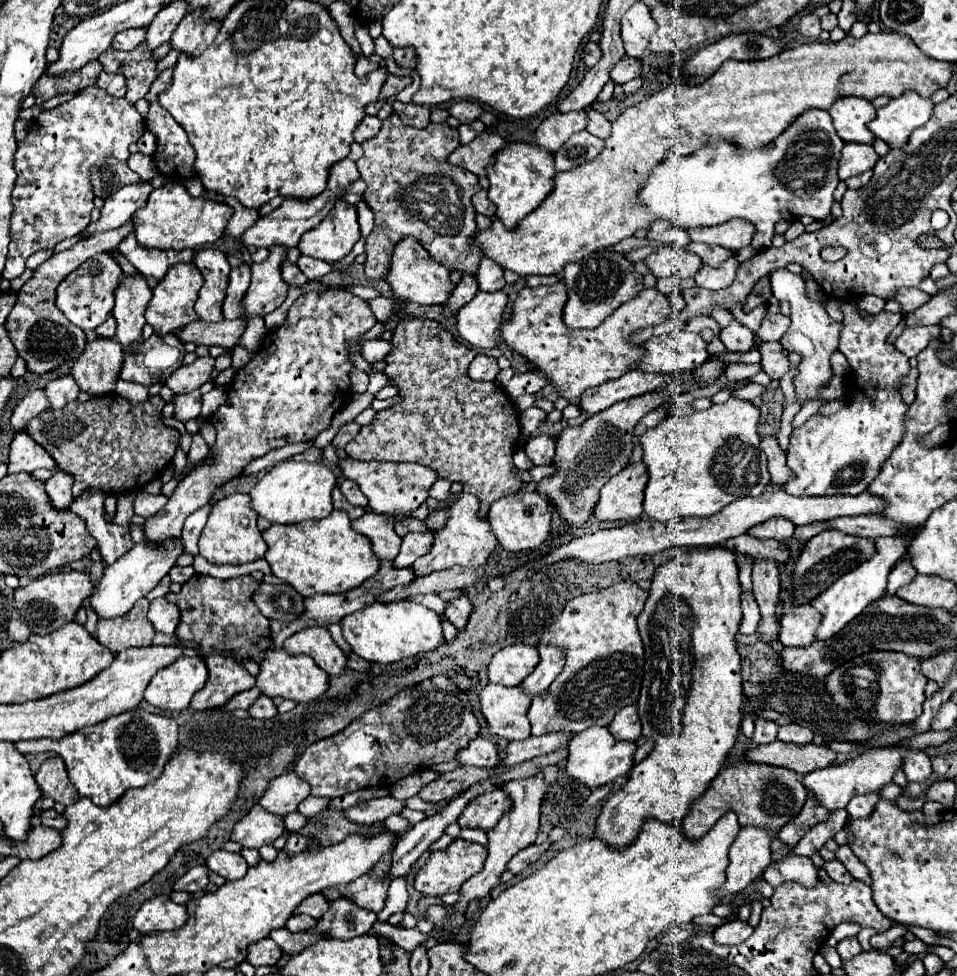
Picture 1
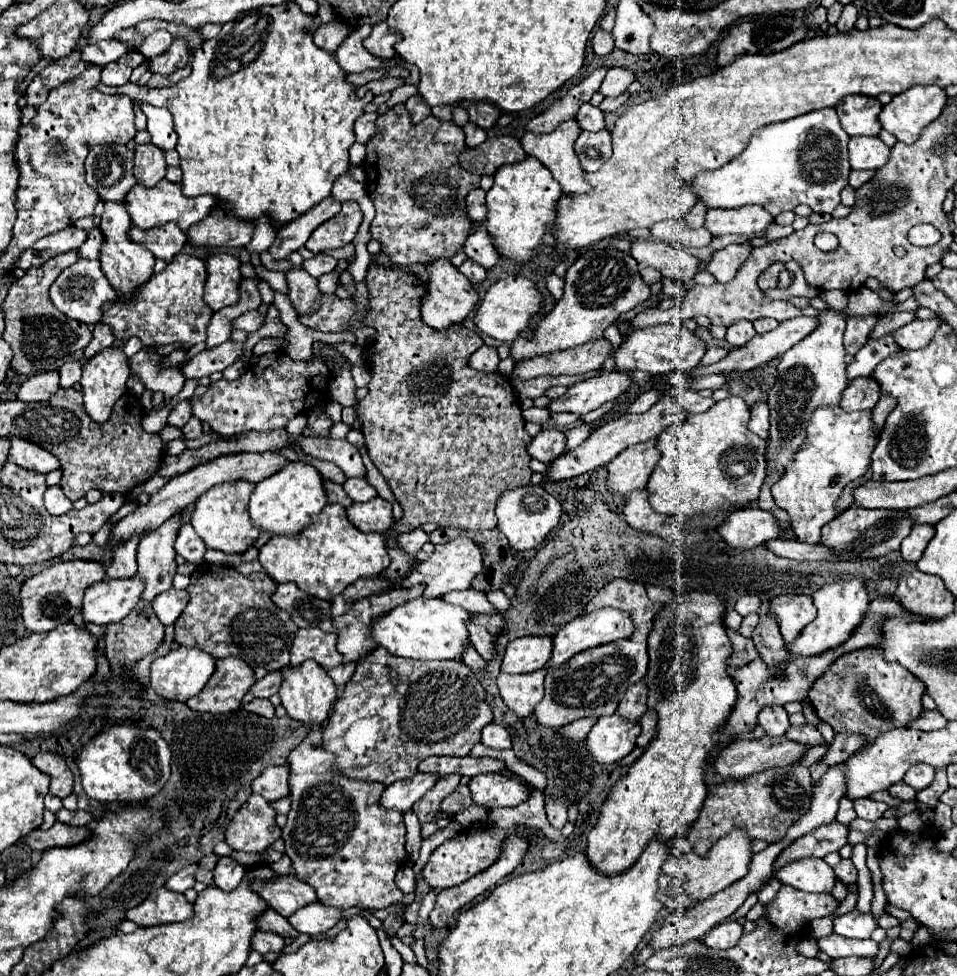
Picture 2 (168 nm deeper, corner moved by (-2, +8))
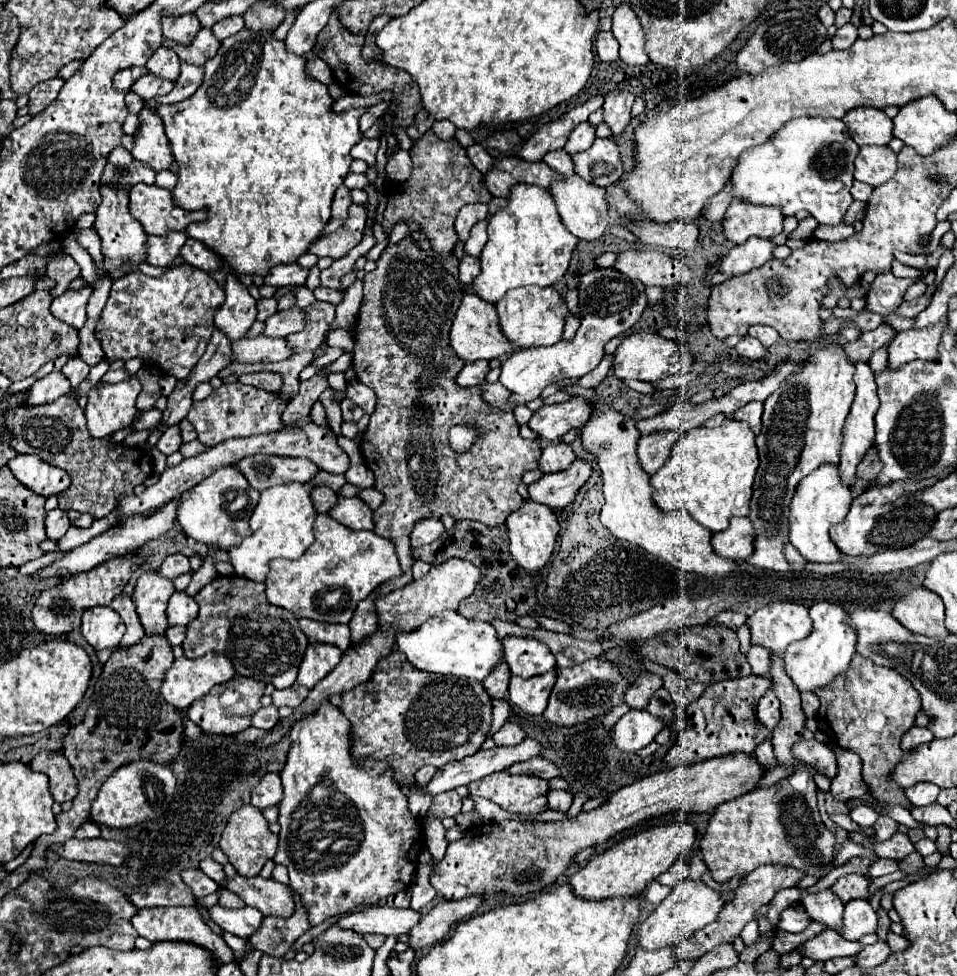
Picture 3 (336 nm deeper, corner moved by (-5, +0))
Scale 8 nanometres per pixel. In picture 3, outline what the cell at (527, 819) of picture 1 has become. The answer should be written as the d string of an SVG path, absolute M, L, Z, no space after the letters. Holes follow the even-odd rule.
M468 896L456 902L446 900L436 904L426 916L422 916L422 922L418 924L418 928L408 932L408 938L410 938L408 946L412 950L418 950L444 940L450 934L452 926L468 918L480 906L480 902L482 902L480 896Z

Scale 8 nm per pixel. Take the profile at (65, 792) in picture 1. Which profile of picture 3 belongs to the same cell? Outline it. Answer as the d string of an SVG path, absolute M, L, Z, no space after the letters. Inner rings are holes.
M40 752L32 758L30 768L36 772L44 772L50 778L50 792L56 802L74 800L78 794L78 780L68 764L68 760L60 752Z

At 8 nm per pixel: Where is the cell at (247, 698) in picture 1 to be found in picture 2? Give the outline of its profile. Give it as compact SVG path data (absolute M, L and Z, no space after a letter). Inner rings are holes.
M269 672L265 678L257 680L257 682L251 686L249 692L251 692L255 698L271 698L271 696L277 694L277 690L279 690L279 680L281 680L279 672Z

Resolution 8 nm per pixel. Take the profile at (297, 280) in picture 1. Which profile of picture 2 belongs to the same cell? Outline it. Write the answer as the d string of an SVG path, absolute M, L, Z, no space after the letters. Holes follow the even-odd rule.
M293 266L291 270L285 272L287 276L287 296L293 302L297 312L311 312L311 308L315 308L315 292L319 292L317 288L317 278L313 278L311 274L307 274L303 268Z

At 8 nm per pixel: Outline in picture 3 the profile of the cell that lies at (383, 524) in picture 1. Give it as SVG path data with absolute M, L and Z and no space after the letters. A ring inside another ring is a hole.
M338 494L338 502L328 512L340 524L352 530L372 530L372 510L360 498L344 498Z

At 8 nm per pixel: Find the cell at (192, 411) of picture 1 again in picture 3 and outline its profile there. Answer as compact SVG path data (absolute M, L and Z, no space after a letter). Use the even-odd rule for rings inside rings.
M174 426L174 428L168 428L168 430L160 436L160 440L158 440L158 450L164 452L166 456L170 456L170 454L178 452L180 444L182 444L182 440L180 440L180 436L178 436L178 426Z

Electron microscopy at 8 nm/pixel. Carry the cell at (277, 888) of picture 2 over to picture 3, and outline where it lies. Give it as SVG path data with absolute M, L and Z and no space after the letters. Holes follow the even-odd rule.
M234 876L234 878L224 878L220 882L220 888L238 894L246 906L258 908L264 916L274 914L286 918L294 910L292 888L276 880L266 880L262 876L254 876L254 878Z

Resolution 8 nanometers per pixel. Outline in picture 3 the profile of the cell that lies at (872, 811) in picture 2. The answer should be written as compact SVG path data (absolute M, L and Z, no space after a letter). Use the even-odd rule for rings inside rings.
M880 816L874 824L874 838L878 842L892 838L896 832L898 832L898 822L894 822L890 816Z

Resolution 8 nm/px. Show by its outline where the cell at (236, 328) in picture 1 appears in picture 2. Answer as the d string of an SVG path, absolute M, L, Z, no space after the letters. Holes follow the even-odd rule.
M257 310L245 312L245 314L241 314L241 316L237 316L237 318L233 320L233 330L253 332L253 330L257 330L257 328L263 324L263 320L265 320L265 316L263 316L261 312L257 312Z

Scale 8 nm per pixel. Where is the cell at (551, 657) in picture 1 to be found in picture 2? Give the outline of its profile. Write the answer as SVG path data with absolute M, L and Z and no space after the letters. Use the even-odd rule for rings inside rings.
M601 608L601 610L595 610L587 616L575 618L569 624L565 624L551 638L553 640L553 652L551 652L551 658L547 660L545 668L557 668L563 662L567 662L571 656L575 656L577 652L583 652L587 648L607 644L607 642L613 642L613 640L619 640L619 638L627 638L627 636L631 636L631 632L633 632L631 618L627 616L627 612L621 612L621 610L615 610L615 608Z

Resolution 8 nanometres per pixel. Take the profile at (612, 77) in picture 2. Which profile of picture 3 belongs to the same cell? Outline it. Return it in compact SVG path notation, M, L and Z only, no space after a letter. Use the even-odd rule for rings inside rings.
M610 92L604 100L604 122L610 126L612 136L620 136L624 128L630 124L630 108L634 104L634 94L632 92Z

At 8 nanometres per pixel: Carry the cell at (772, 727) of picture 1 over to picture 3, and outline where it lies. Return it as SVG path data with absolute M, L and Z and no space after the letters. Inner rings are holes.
M774 686L768 688L768 692L758 700L756 704L756 714L758 714L758 720L768 728L768 730L774 730L778 720L780 720L780 702L776 698L776 692L774 692Z

